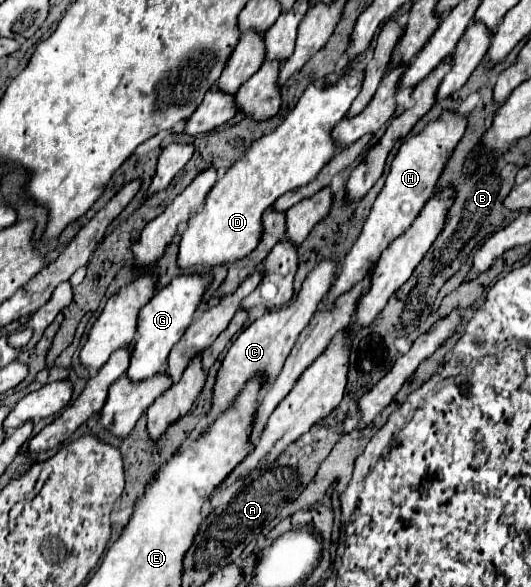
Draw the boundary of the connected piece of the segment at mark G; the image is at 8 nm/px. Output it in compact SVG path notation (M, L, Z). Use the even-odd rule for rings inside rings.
M180 275L174 277L166 287L162 287L142 309L138 315L138 327L136 327L136 341L130 351L130 367L126 371L126 377L132 383L152 379L154 375L160 375L166 367L166 357L170 349L180 341L186 327L192 323L192 315L200 305L200 299L208 287L210 279L202 275Z

